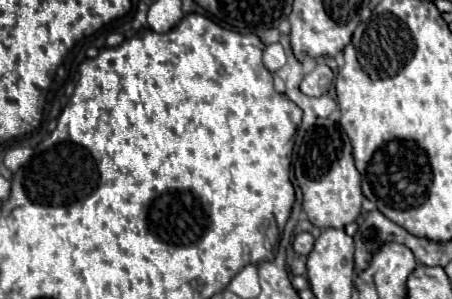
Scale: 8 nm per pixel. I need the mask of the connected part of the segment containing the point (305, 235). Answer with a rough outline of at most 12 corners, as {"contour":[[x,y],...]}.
{"contour":[[301,232],[293,240],[297,254],[307,256],[313,250],[315,238]]}

